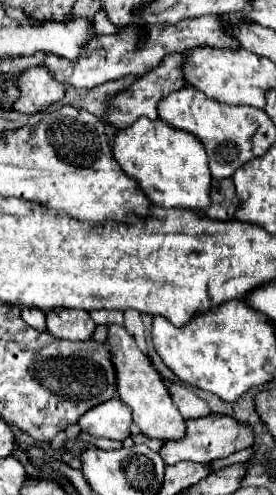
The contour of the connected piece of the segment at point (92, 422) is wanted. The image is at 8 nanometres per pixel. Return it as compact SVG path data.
M112 398L100 406L94 406L78 420L82 432L88 432L92 436L110 438L110 440L124 440L130 436L130 424L132 414L120 398Z

